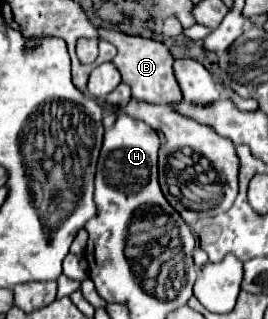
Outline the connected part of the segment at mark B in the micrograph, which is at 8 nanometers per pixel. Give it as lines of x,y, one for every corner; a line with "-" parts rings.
98,28
98,34
102,40
108,40
118,48
118,54
114,56
112,62
118,68
122,82
132,88
132,96
136,100
154,102
154,104
170,104
170,102
182,100
178,82
172,72
174,58
162,42
142,38
142,36
130,36
130,34
118,32
118,30
110,30
110,28

